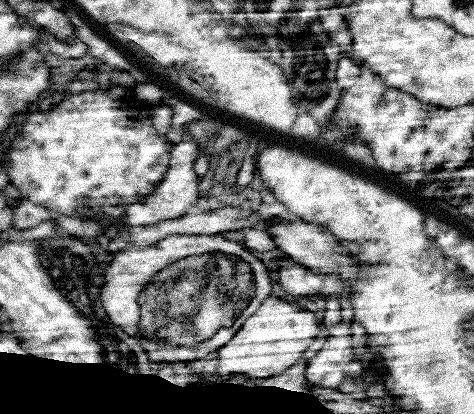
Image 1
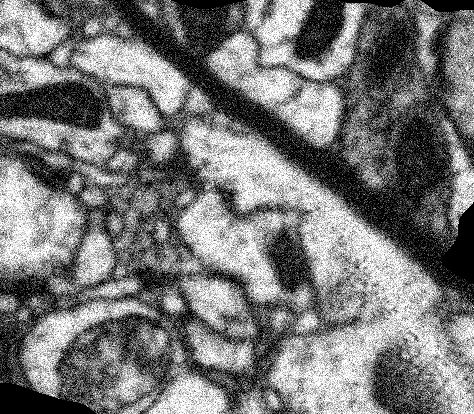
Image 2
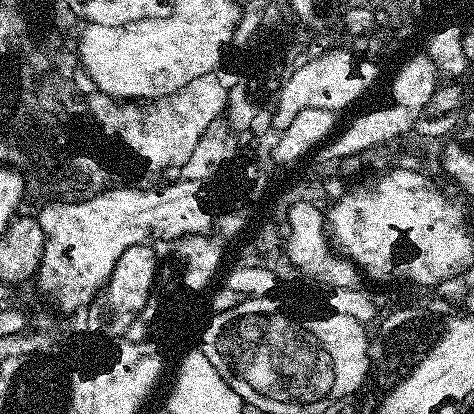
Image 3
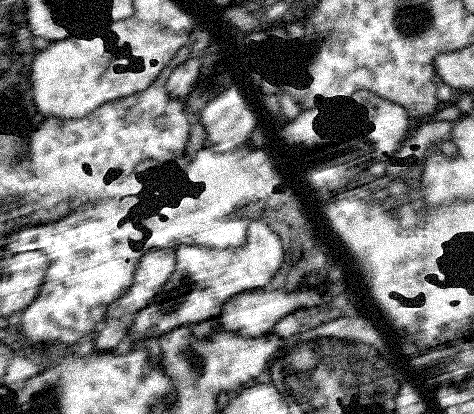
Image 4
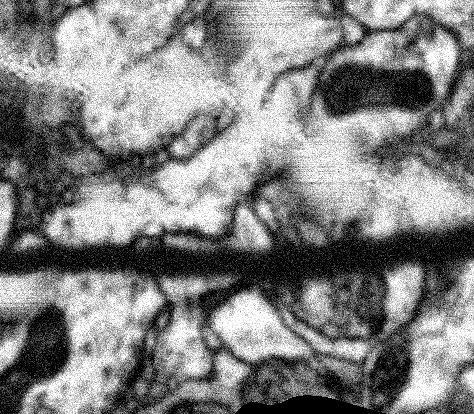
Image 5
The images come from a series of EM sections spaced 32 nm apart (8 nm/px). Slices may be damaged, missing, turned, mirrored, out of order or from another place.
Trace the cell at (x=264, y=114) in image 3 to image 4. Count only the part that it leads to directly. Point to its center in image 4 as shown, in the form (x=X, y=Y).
(x=197, y=140)

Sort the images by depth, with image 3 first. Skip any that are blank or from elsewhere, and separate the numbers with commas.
3, 1, 2, 5, 4

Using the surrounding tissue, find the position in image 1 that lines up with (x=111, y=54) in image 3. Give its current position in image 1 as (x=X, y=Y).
(x=461, y=63)

